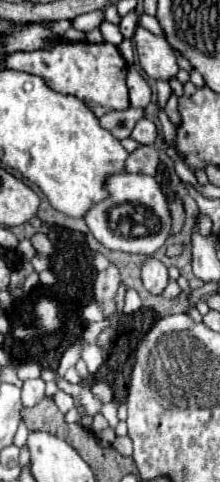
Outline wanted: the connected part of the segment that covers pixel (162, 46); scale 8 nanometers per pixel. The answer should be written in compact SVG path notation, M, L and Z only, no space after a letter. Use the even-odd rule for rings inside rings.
M142 25L134 31L134 45L142 69L152 79L172 79L178 73L176 57L162 35L154 35Z

